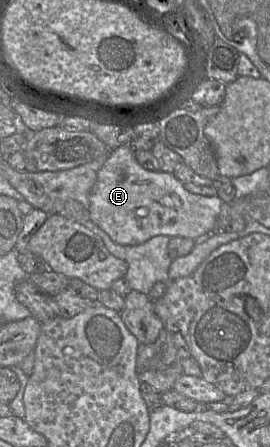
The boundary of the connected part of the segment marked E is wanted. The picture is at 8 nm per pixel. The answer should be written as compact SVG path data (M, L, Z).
M122 145L109 150L89 194L90 219L117 244L140 245L157 235L202 240L216 231L224 205L217 195L188 192L173 173L150 171L135 158L134 150Z

